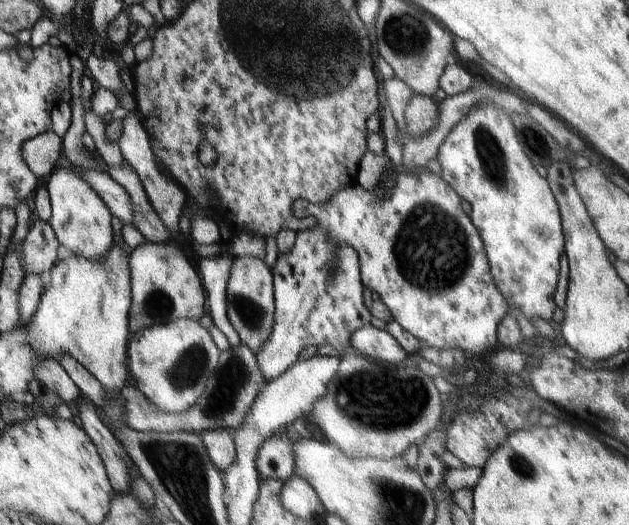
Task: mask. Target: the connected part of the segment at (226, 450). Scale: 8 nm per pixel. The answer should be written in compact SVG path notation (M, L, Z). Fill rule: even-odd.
M206 430L200 439L214 467L224 473L235 461L236 450L233 436L228 430Z

